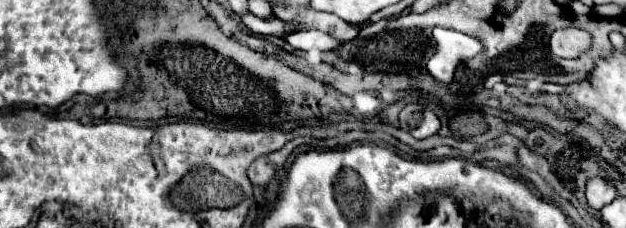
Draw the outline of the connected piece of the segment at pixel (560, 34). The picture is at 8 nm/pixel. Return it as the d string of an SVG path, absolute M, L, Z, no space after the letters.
M557 29L551 35L551 51L557 57L565 57L565 59L575 59L581 53L589 51L593 43L591 33L583 31L583 29Z

